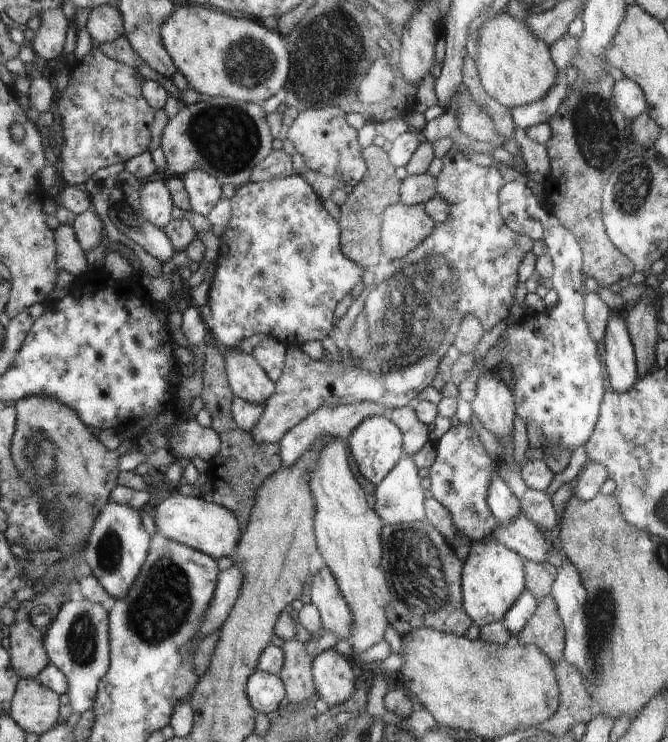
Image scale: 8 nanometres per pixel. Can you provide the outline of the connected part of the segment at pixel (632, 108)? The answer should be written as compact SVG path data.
M617 75L612 95L615 108L618 108L629 122L647 113L644 92L636 82Z

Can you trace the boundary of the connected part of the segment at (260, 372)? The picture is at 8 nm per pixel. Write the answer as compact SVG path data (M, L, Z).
M240 348L224 349L223 368L227 384L237 398L264 406L274 391L275 384L258 362Z

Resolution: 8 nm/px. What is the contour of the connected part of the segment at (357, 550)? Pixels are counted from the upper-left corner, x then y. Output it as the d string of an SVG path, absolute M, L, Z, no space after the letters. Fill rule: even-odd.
M333 438L328 441L309 472L309 490L315 511L313 530L317 551L353 612L355 624L350 642L353 653L360 654L384 639L384 631L390 625L385 607L391 599L381 568L381 531L384 524L370 509L365 493L354 478L348 465L348 453L344 440Z

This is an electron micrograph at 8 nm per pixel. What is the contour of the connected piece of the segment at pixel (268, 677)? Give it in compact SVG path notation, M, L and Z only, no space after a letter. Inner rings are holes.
M257 669L248 680L247 696L255 712L268 715L286 702L281 678Z

